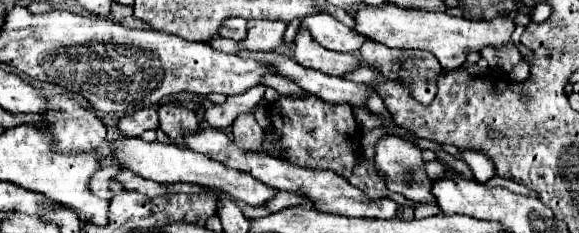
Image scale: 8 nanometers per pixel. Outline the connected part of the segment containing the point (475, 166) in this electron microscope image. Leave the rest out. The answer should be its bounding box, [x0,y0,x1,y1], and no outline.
[458,150,496,182]

